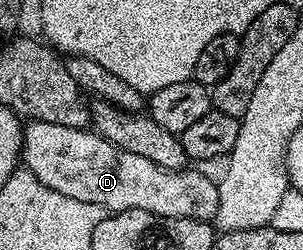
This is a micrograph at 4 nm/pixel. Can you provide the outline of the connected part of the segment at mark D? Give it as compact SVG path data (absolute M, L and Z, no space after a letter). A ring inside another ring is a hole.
M27 122L22 132L20 159L24 167L26 163L27 169L38 178L35 180L41 186L56 193L64 193L64 197L72 197L76 201L88 201L110 213L144 209L160 217L210 221L218 208L218 184L213 178L210 180L208 176L201 175L198 171L190 171L191 169L168 171L148 161L148 157L136 157L136 153L128 153L112 145L93 129Z

